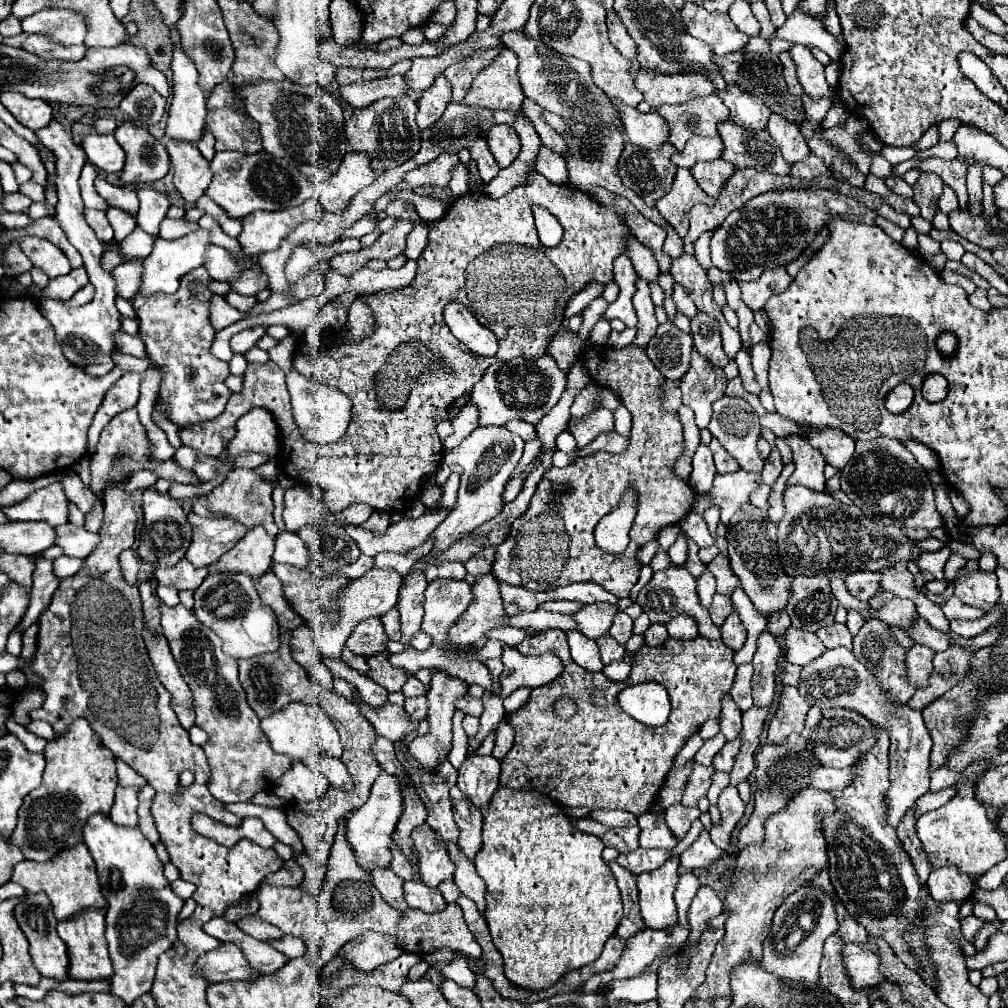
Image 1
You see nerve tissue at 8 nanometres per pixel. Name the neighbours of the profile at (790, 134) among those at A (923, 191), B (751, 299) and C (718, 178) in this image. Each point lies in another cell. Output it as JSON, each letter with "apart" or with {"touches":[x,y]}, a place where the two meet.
{"A":"apart","B":"apart","C":"apart"}

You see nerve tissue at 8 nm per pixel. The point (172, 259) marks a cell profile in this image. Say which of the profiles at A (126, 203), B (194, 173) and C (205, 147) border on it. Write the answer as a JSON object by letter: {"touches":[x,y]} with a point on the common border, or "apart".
{"A":"apart","B":"apart","C":"apart"}

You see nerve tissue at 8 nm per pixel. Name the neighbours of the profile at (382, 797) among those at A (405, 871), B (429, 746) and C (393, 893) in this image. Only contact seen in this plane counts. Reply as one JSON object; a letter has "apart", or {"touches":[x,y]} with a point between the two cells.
{"A":{"touches":[390,853]},"B":"apart","C":{"touches":[378,866]}}

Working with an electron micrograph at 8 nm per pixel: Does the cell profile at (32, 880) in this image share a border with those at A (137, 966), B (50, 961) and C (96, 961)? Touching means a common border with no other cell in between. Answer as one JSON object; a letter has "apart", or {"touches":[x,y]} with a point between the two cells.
{"A":{"touches":[96,873]},"B":{"touches":[48,900]},"C":{"touches":[81,912]}}

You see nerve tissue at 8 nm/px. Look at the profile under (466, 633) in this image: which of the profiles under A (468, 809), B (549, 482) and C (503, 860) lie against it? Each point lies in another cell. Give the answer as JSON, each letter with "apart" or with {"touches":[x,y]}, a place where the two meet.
{"A":"apart","B":{"touches":[495,577]},"C":"apart"}

